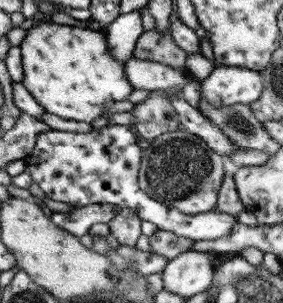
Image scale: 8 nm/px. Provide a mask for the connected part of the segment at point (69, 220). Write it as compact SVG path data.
M101 203L85 205L79 208L74 207L71 212L47 212L49 218L58 227L80 238L82 235L86 235L93 225L109 222L120 210L120 206Z

